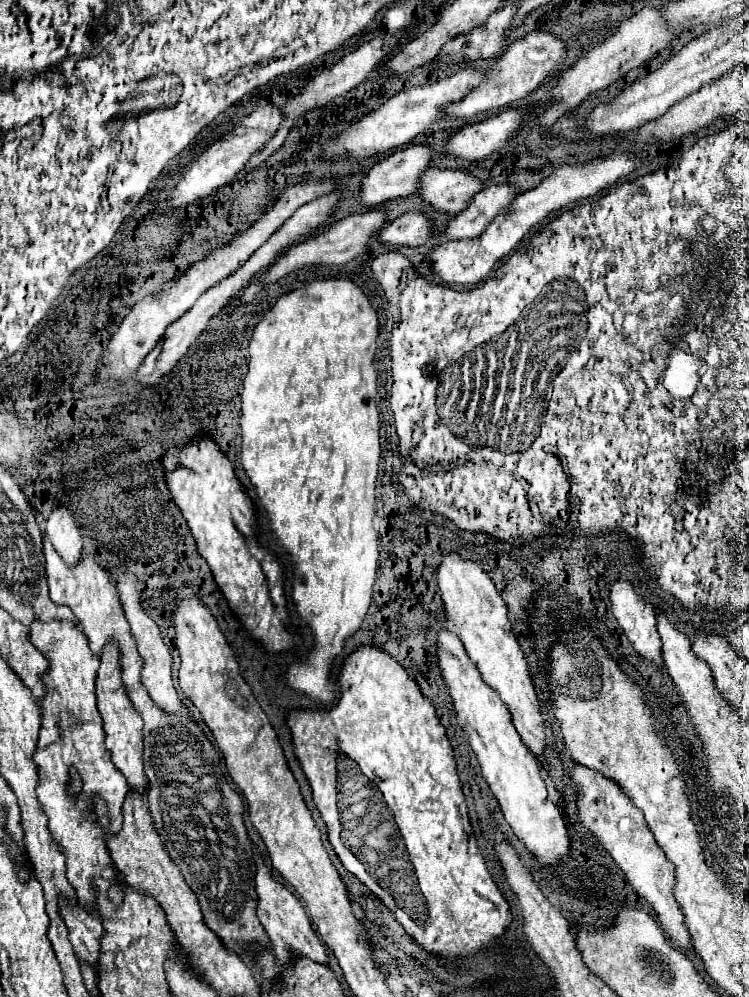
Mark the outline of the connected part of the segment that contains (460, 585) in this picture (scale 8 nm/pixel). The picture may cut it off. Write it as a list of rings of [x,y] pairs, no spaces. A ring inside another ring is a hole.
[[[443,554],[437,570],[437,584],[445,604],[445,614],[453,624],[459,640],[463,642],[469,658],[477,664],[483,680],[497,690],[501,700],[509,706],[513,724],[535,758],[545,758],[545,720],[541,716],[541,700],[531,678],[527,658],[513,634],[507,618],[507,606],[499,596],[491,578],[475,562],[463,560],[459,554]]]

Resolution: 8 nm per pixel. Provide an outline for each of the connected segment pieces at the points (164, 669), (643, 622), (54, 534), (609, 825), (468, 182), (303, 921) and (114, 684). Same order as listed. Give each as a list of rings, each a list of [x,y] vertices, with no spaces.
[[[111,568],[111,574],[115,576],[117,592],[119,592],[123,610],[125,610],[125,618],[127,618],[127,622],[131,624],[131,634],[133,634],[135,640],[137,640],[137,650],[139,650],[143,662],[145,662],[143,672],[141,672],[143,686],[147,688],[147,692],[151,694],[151,698],[159,704],[159,708],[163,708],[163,710],[167,710],[167,712],[171,712],[171,714],[191,714],[189,708],[181,702],[181,698],[179,698],[177,692],[175,692],[175,686],[173,686],[173,680],[171,680],[171,654],[169,654],[169,648],[163,644],[163,638],[161,638],[161,634],[159,634],[157,624],[155,624],[155,622],[147,616],[147,612],[141,608],[135,576],[133,576],[131,572],[127,572],[125,568]]]
[[[617,580],[611,584],[611,604],[613,616],[619,622],[619,628],[629,638],[633,650],[649,660],[659,670],[665,668],[661,656],[661,638],[657,632],[655,608],[645,602],[635,586],[627,580]]]
[[[57,506],[51,514],[51,518],[45,524],[45,534],[55,546],[55,552],[63,558],[67,566],[75,566],[81,560],[83,550],[83,538],[79,528],[75,526],[75,516],[69,508]]]
[[[575,764],[569,772],[579,796],[577,796],[577,814],[585,828],[593,832],[593,836],[605,846],[605,850],[613,856],[617,866],[625,872],[629,884],[633,890],[643,896],[653,910],[659,916],[661,926],[669,934],[669,940],[675,948],[687,948],[691,950],[691,938],[687,938],[687,930],[683,930],[683,912],[679,910],[671,888],[673,888],[673,866],[667,862],[663,850],[659,850],[651,830],[645,824],[645,818],[639,808],[633,806],[633,802],[623,794],[623,790],[611,782],[609,778],[603,778],[597,770],[591,770],[587,766]]]
[[[431,168],[421,176],[417,194],[441,214],[459,214],[479,188],[483,190],[483,186],[479,186],[479,182],[467,172]]]
[[[257,858],[257,894],[259,894],[259,906],[257,906],[257,918],[263,924],[263,928],[267,930],[273,946],[275,946],[275,956],[279,958],[281,966],[291,966],[297,958],[309,958],[317,964],[327,964],[329,958],[325,954],[325,946],[323,942],[317,938],[315,930],[311,928],[311,922],[305,914],[305,910],[301,908],[299,900],[293,896],[293,892],[275,882],[271,878],[271,872],[267,870],[267,866]]]
[[[109,644],[101,656],[101,668],[97,672],[97,706],[103,718],[105,728],[105,748],[111,752],[113,764],[121,770],[121,774],[127,778],[127,782],[145,796],[147,792],[147,780],[143,778],[143,720],[139,718],[139,712],[133,710],[131,700],[127,698],[123,686],[121,686],[121,666],[119,666],[119,652],[115,644]]]

